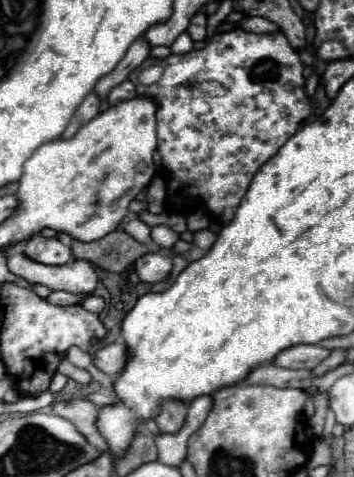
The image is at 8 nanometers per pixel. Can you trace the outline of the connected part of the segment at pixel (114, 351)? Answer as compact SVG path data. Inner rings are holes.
M112 343L112 345L106 345L98 351L94 351L92 355L92 363L106 375L112 375L116 377L122 369L124 369L124 363L126 363L126 345L122 343Z

